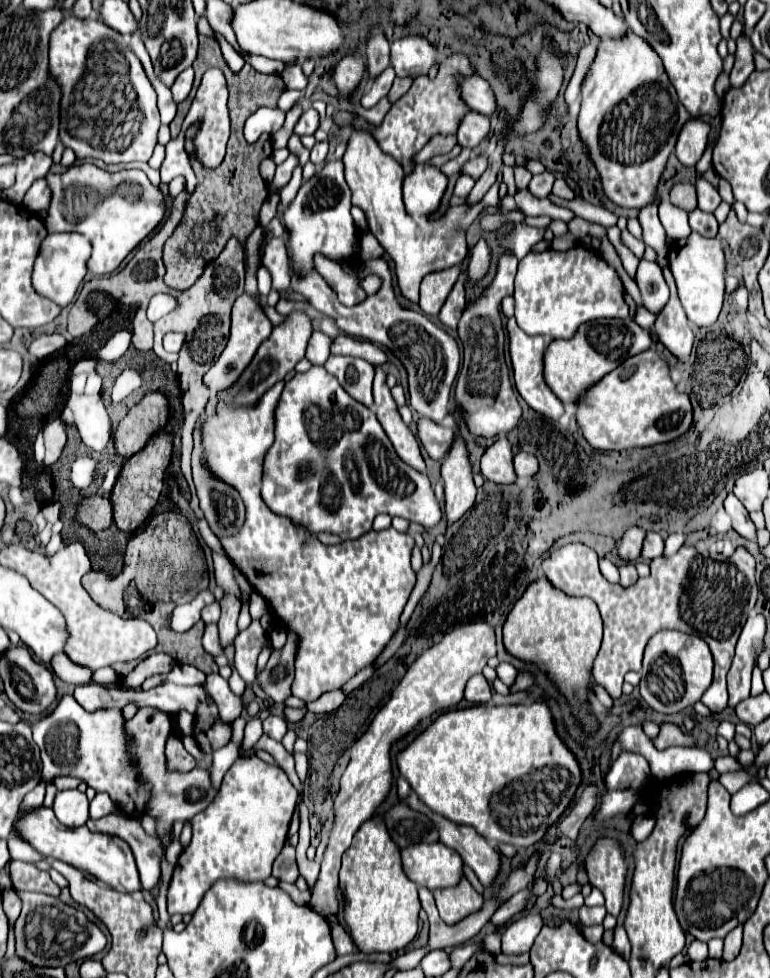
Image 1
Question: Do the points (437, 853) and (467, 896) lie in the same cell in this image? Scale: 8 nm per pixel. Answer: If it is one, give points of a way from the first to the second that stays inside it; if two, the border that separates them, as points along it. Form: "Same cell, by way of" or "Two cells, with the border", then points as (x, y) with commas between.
Two cells, with the border (433, 892), (435, 891), (435, 889), (442, 889), (445, 887), (456, 887), (461, 882), (461, 879), (465, 878)

